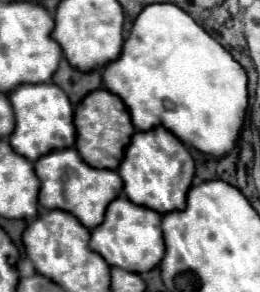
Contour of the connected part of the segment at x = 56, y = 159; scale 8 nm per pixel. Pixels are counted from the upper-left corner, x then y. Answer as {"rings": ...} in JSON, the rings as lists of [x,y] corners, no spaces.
{"rings":[[[61,148],[57,152],[49,152],[41,156],[41,160],[37,160],[33,166],[37,178],[41,180],[39,206],[45,210],[65,210],[77,216],[77,220],[81,220],[81,224],[85,224],[85,228],[89,230],[101,224],[107,204],[117,198],[123,188],[123,180],[115,170],[103,170],[85,164],[75,148]]]}

